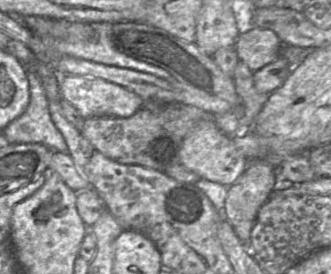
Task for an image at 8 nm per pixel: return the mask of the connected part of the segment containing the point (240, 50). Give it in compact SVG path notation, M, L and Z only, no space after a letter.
M257 27L243 33L239 32L234 50L238 60L256 72L279 56L282 45L282 41L273 31Z

